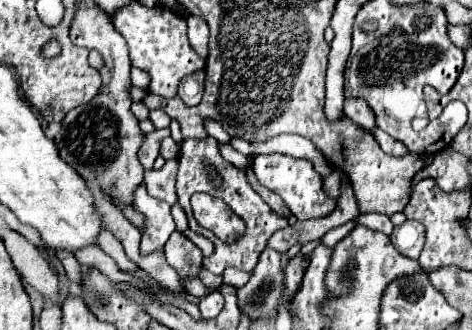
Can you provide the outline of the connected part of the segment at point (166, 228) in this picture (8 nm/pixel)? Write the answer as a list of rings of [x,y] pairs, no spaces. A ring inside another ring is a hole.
[[[142,184],[136,192],[136,210],[146,220],[146,226],[142,232],[142,244],[140,244],[142,254],[162,250],[170,234],[176,230],[172,214],[170,214],[170,206],[166,206],[166,202],[162,200],[154,200],[152,196],[148,196]]]

